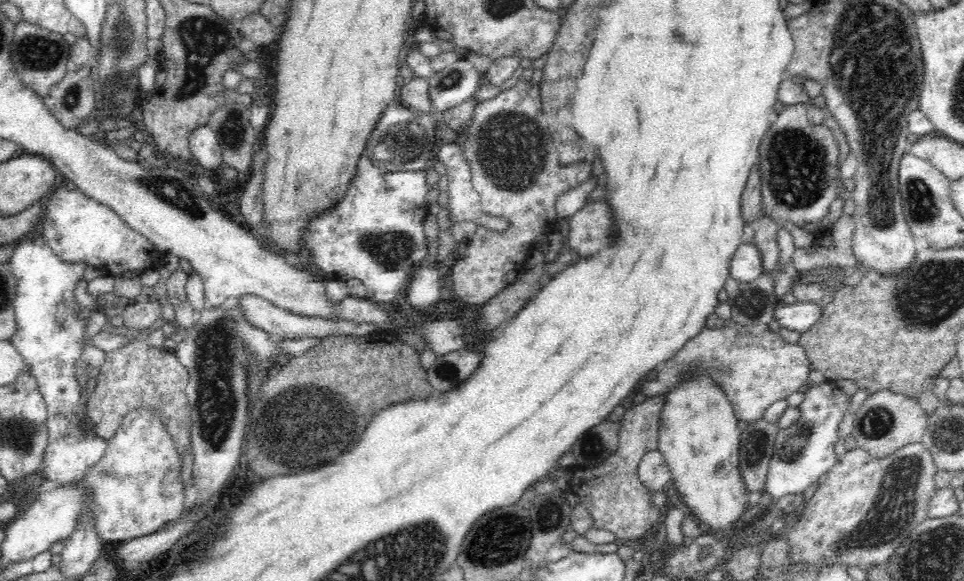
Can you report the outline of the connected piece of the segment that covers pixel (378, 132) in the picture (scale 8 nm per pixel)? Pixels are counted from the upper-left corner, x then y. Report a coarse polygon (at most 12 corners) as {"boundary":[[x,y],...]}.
{"boundary":[[386,107],[363,156],[383,171],[424,170],[441,113]]}

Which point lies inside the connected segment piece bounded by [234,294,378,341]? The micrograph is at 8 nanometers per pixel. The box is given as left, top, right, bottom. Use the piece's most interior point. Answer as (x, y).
(260, 312)

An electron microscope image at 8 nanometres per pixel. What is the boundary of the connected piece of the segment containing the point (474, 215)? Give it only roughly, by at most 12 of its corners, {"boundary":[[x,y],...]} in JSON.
{"boundary":[[464,145],[437,152],[448,175],[450,224],[474,222],[498,233],[509,222],[480,213]]}

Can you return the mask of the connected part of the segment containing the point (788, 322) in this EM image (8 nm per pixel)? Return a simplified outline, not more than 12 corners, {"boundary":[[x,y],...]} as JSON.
{"boundary":[[789,299],[775,308],[780,328],[806,332],[823,310],[814,301]]}

